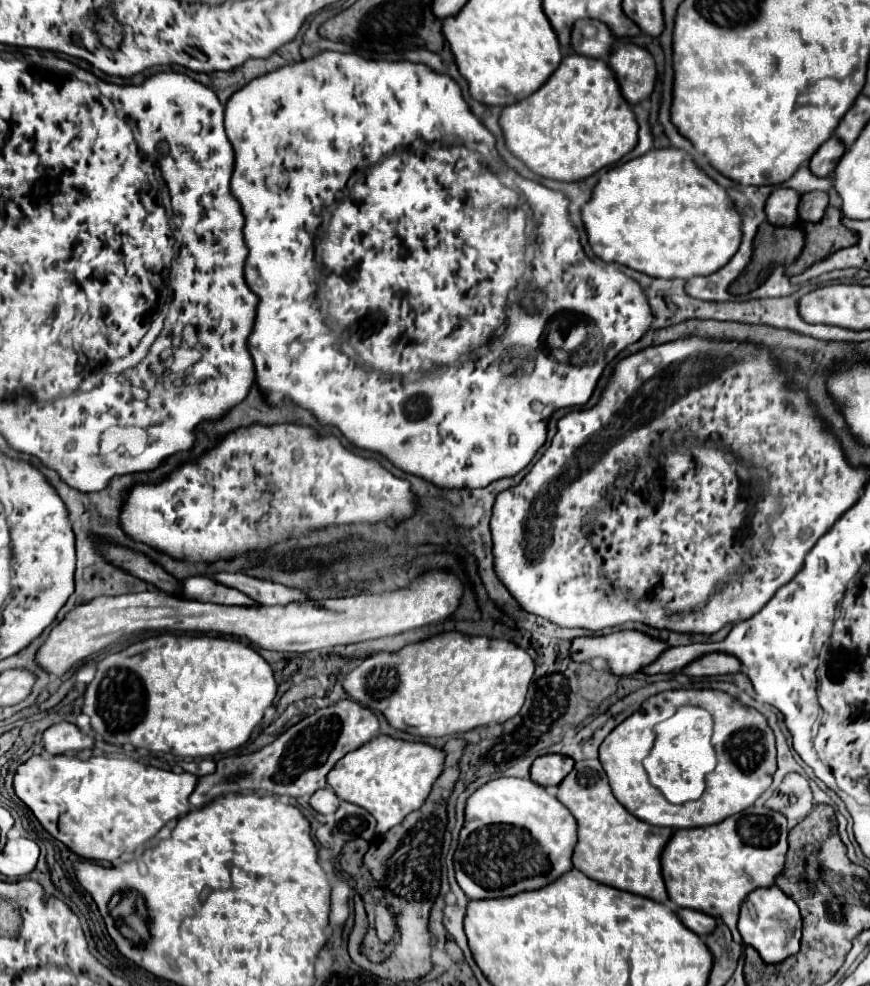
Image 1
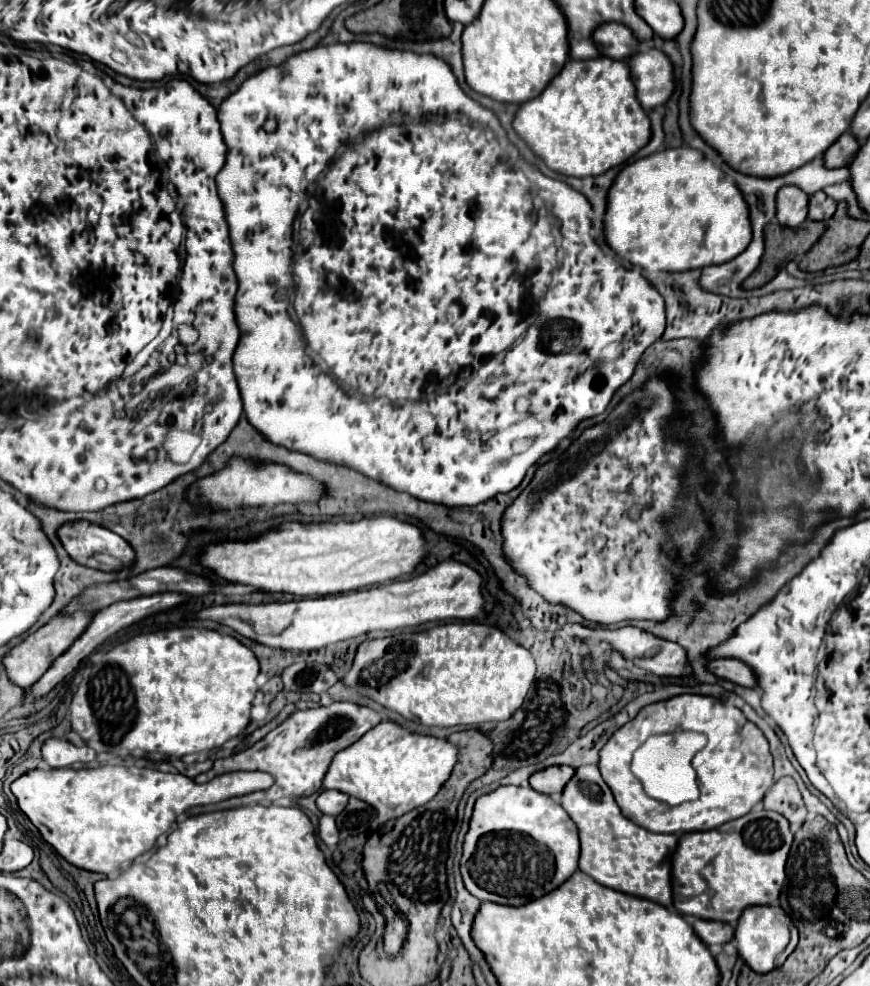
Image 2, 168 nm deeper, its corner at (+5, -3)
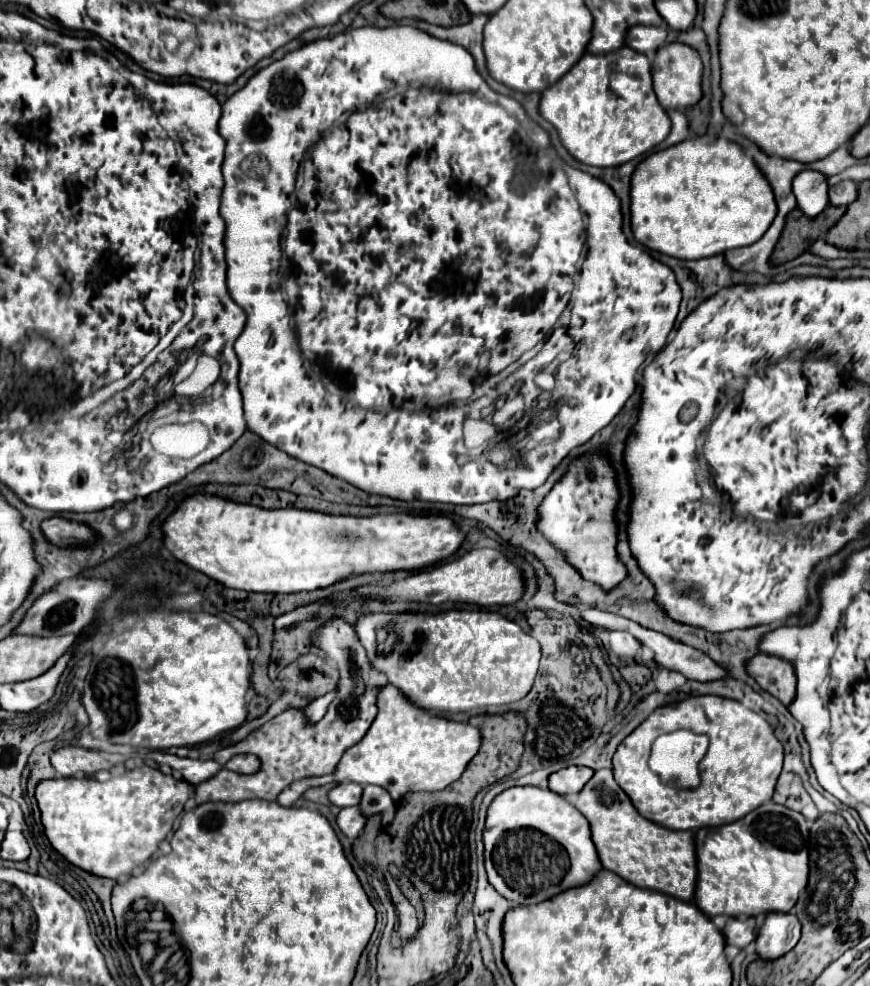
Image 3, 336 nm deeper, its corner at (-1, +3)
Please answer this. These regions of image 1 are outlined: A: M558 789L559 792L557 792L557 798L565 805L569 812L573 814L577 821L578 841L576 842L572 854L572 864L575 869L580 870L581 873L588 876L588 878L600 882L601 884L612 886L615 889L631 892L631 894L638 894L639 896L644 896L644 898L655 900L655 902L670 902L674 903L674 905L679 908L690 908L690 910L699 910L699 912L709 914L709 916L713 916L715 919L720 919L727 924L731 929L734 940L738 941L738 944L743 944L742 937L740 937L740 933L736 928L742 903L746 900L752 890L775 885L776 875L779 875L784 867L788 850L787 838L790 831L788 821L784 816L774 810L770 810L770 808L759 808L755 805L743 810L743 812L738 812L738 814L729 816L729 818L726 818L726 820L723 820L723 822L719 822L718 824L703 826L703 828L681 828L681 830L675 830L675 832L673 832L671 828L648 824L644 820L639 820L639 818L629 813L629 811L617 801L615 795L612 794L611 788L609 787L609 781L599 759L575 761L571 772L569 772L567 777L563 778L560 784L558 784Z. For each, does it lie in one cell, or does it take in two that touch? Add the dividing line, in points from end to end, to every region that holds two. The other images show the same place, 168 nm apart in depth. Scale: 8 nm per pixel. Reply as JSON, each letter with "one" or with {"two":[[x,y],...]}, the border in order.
{"A":{"two":[[673,832],[659,854],[660,873],[669,901]]}}

